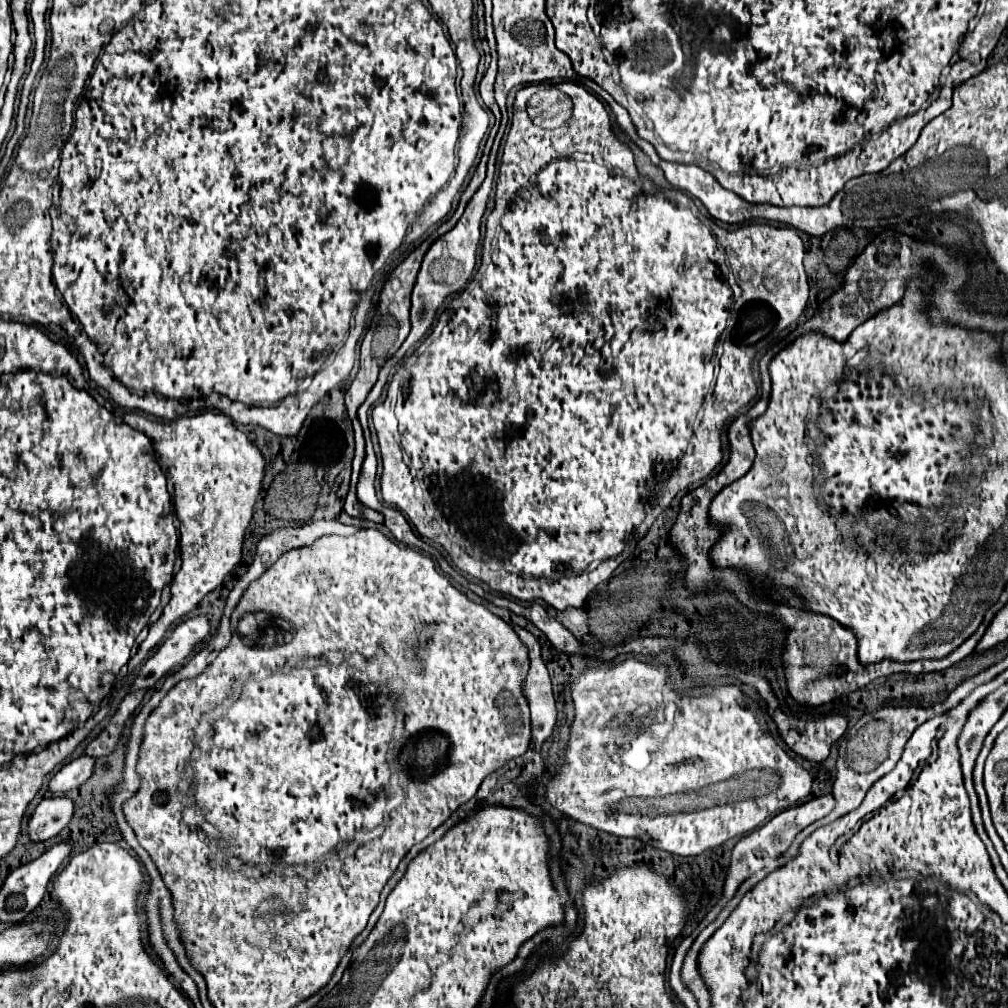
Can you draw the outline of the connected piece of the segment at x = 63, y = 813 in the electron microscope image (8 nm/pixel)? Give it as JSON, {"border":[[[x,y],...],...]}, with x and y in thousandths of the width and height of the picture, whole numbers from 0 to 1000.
{"border":[[[68,791],[43,793],[37,799],[37,803],[29,814],[31,834],[47,834],[47,832],[55,830],[70,814],[72,803],[74,803],[74,799],[72,799],[72,793],[68,793]]]}

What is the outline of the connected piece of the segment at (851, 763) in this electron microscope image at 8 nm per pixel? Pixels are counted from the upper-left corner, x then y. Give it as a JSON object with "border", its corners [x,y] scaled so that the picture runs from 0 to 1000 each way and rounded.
{"border":[[[943,688],[941,691],[932,697],[932,699],[924,699],[924,701],[910,701],[910,699],[882,699],[882,701],[874,701],[870,707],[860,707],[856,709],[846,721],[840,723],[840,727],[834,733],[832,739],[832,753],[830,753],[830,773],[826,777],[826,791],[830,795],[830,801],[816,813],[805,816],[801,822],[797,822],[797,826],[807,826],[813,820],[818,820],[830,813],[834,813],[836,809],[844,807],[846,803],[850,803],[858,791],[858,787],[862,785],[862,781],[872,775],[876,769],[880,769],[890,755],[896,749],[896,741],[902,735],[904,727],[918,717],[922,711],[928,711],[936,705],[943,703]]]}

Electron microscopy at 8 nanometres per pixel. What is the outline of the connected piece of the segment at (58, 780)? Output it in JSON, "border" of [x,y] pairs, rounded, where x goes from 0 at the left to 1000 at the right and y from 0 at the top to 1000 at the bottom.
{"border":[[[80,749],[68,755],[66,759],[63,759],[51,771],[49,783],[53,785],[53,789],[64,789],[70,783],[76,783],[78,779],[82,779],[92,769],[92,761],[94,761],[94,753],[90,749]]]}

